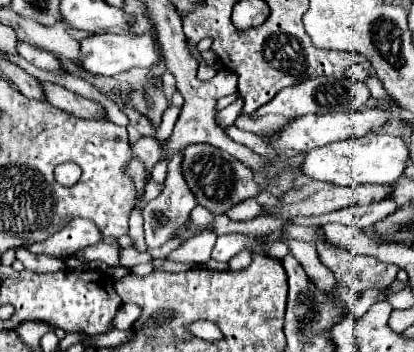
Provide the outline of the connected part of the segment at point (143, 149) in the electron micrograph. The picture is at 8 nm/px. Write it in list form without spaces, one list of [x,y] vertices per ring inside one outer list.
[[[140,138],[134,146],[132,146],[132,154],[144,164],[146,168],[146,180],[150,180],[150,172],[154,168],[154,164],[160,158],[160,144],[156,138]]]

